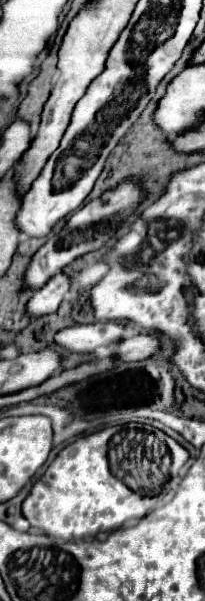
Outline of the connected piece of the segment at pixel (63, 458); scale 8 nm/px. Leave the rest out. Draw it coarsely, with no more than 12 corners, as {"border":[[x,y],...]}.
{"border":[[152,425],[64,447],[16,531],[77,542],[142,519],[188,451]]}

